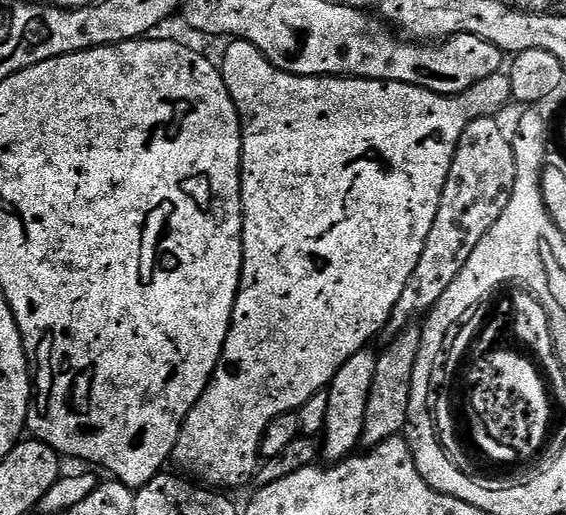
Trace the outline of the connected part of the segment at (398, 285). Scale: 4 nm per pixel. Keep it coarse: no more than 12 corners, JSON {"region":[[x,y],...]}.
{"region":[[249,41],[244,262],[174,461],[240,485],[383,330],[462,131],[447,99]]}

